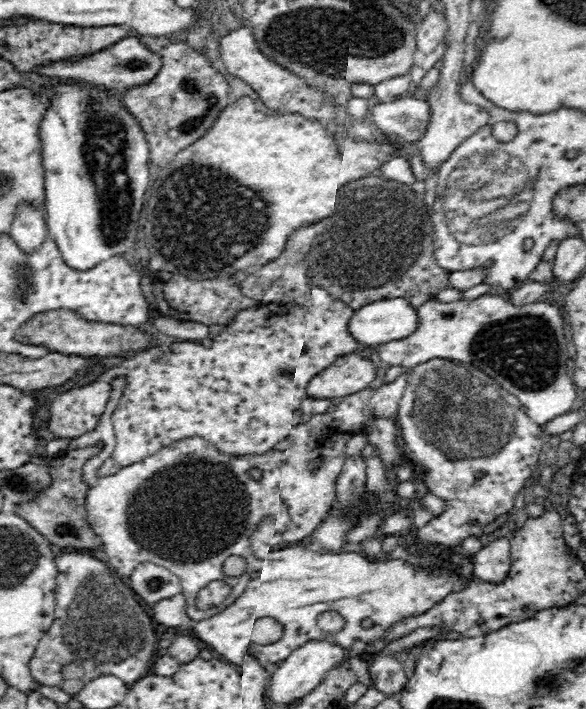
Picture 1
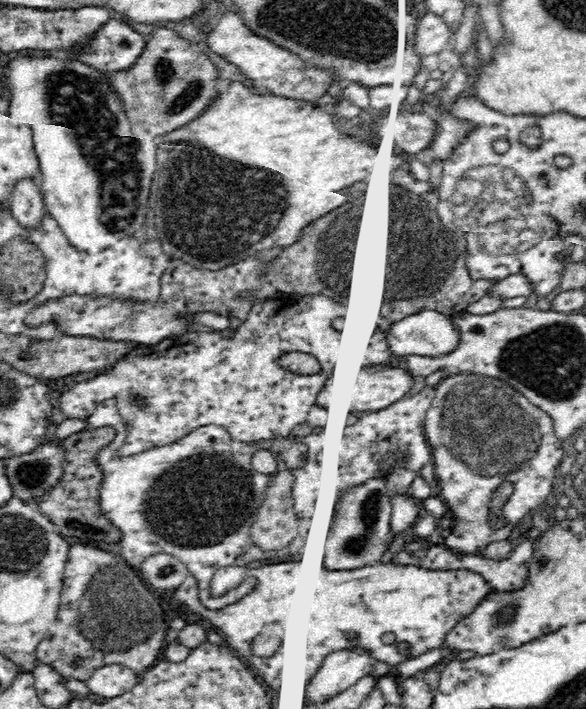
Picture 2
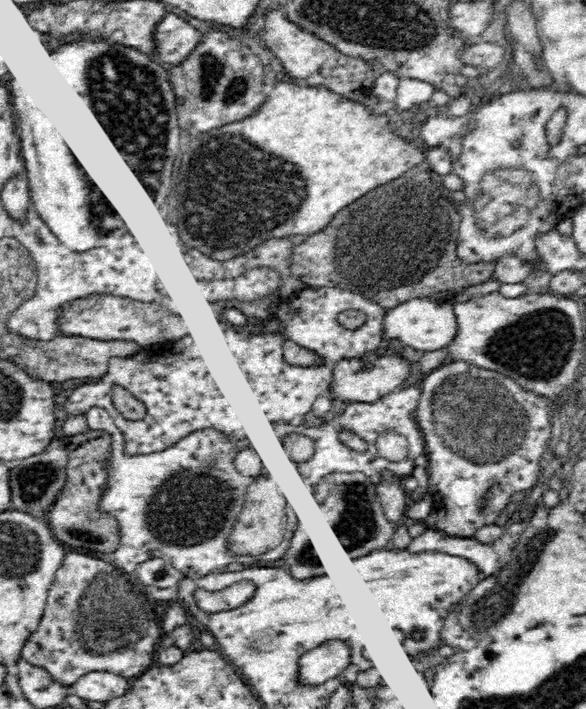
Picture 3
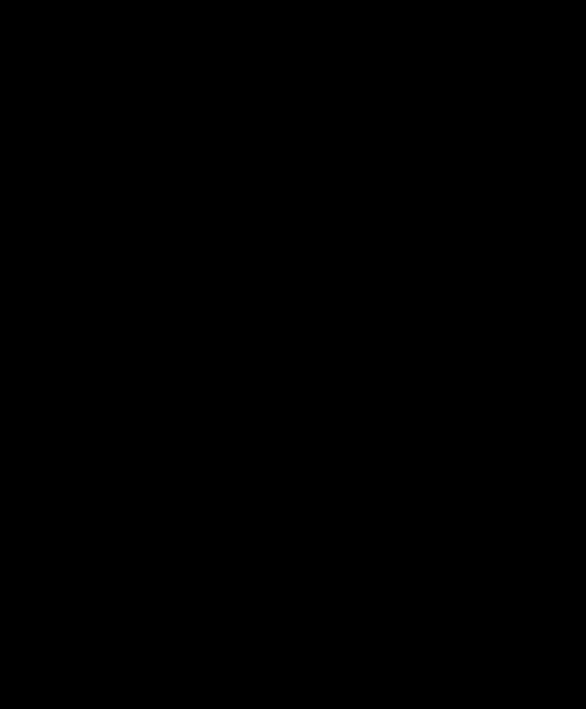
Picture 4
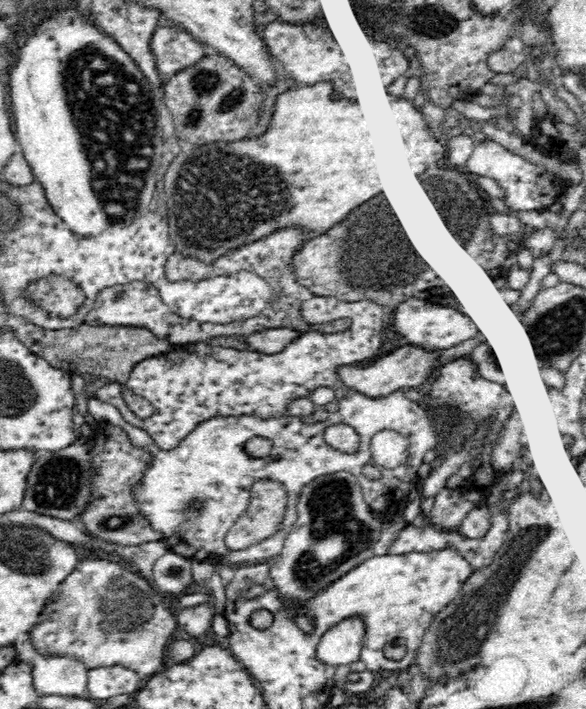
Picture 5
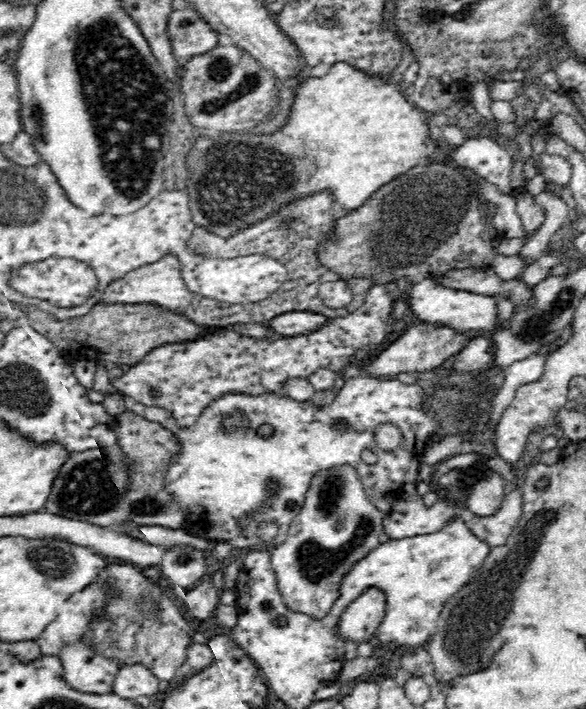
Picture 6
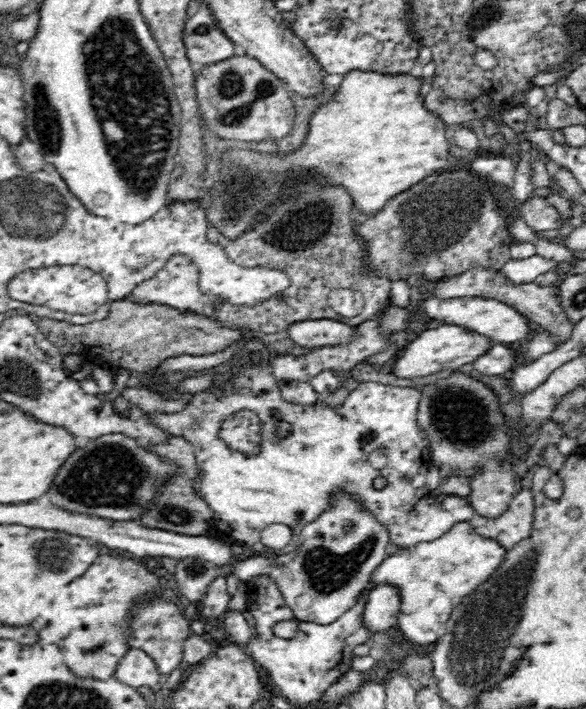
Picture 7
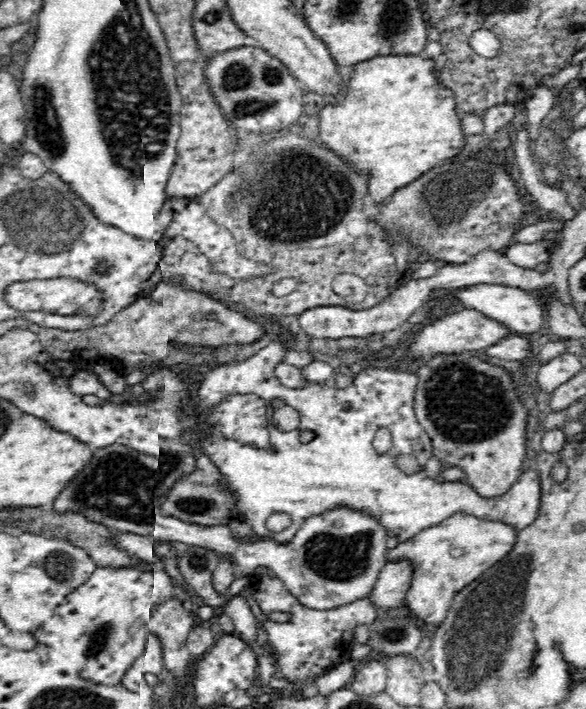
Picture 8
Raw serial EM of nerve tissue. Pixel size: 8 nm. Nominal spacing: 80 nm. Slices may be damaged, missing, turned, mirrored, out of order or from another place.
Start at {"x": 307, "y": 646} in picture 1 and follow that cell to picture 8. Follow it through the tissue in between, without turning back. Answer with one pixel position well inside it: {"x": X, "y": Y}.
{"x": 395, "y": 582}

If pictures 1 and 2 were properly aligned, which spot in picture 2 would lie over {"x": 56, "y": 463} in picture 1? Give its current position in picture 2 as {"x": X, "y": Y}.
{"x": 56, "y": 452}

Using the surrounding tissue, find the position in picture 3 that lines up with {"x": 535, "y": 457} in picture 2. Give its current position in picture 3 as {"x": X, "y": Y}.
{"x": 521, "y": 447}

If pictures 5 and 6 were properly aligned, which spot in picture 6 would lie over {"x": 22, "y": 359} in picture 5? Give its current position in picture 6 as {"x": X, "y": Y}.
{"x": 37, "y": 364}

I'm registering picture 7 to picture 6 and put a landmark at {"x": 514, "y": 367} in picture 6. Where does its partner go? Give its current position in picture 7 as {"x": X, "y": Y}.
{"x": 520, "y": 376}

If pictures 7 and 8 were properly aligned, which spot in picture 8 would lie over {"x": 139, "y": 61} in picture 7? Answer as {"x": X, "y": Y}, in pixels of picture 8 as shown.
{"x": 139, "y": 50}

